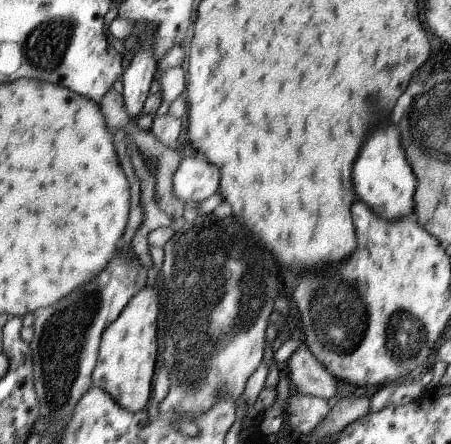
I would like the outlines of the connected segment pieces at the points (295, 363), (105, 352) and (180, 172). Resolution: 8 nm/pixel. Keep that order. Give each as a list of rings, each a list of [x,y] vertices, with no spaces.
[[[302,342],[287,360],[291,388],[302,394],[332,400],[338,394],[338,380]]]
[[[159,279],[154,286],[145,286],[137,292],[137,294],[125,306],[125,310],[121,316],[113,322],[112,325],[102,334],[101,348],[98,350],[97,366],[93,370],[92,387],[98,387],[105,390],[109,395],[113,396],[116,404],[119,404],[131,416],[133,412],[144,411],[146,404],[152,402],[150,394],[152,394],[152,380],[154,380],[154,370],[156,370],[156,322],[158,322],[158,284]]]
[[[197,153],[181,159],[173,174],[172,192],[186,206],[197,206],[218,191],[220,170],[210,164],[204,154]]]

